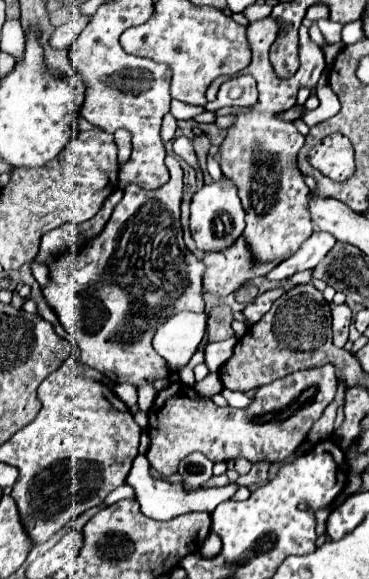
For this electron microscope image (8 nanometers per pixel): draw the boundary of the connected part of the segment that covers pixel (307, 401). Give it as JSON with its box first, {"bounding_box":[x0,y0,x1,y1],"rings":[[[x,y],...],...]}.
{"bounding_box":[147,366,337,476],"rings":[[[331,366],[295,372],[291,376],[285,376],[283,380],[275,380],[263,388],[257,388],[257,396],[247,410],[237,410],[231,406],[219,408],[211,402],[211,398],[199,396],[193,388],[179,386],[179,380],[171,382],[167,388],[163,388],[157,394],[151,410],[147,412],[149,414],[147,432],[151,438],[151,448],[147,452],[147,460],[149,460],[151,468],[155,468],[163,476],[175,474],[179,460],[183,460],[183,456],[187,456],[187,452],[195,452],[195,450],[203,452],[211,462],[223,462],[223,460],[227,462],[237,456],[247,458],[249,462],[259,462],[259,460],[281,462],[281,460],[289,458],[303,444],[313,422],[319,420],[323,410],[333,402],[335,392],[337,392],[337,378],[335,378],[335,370]]]}

